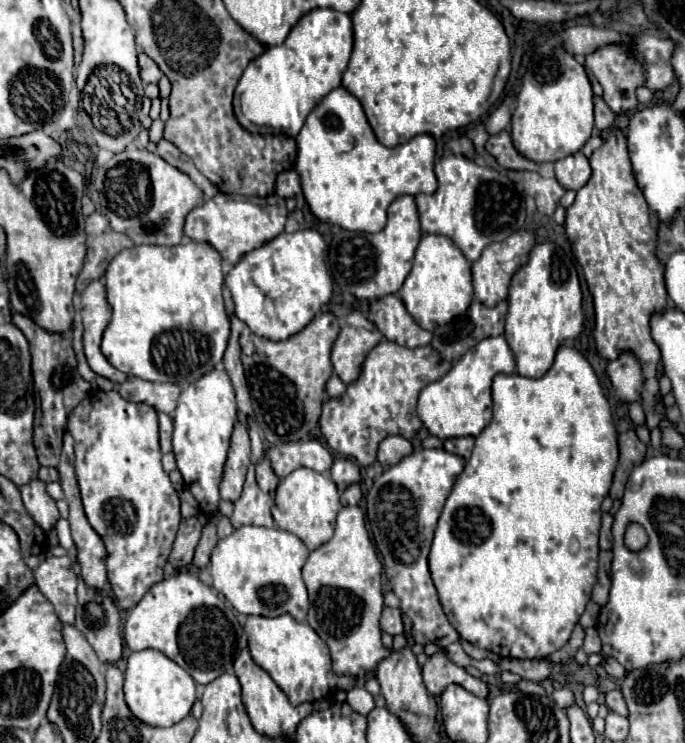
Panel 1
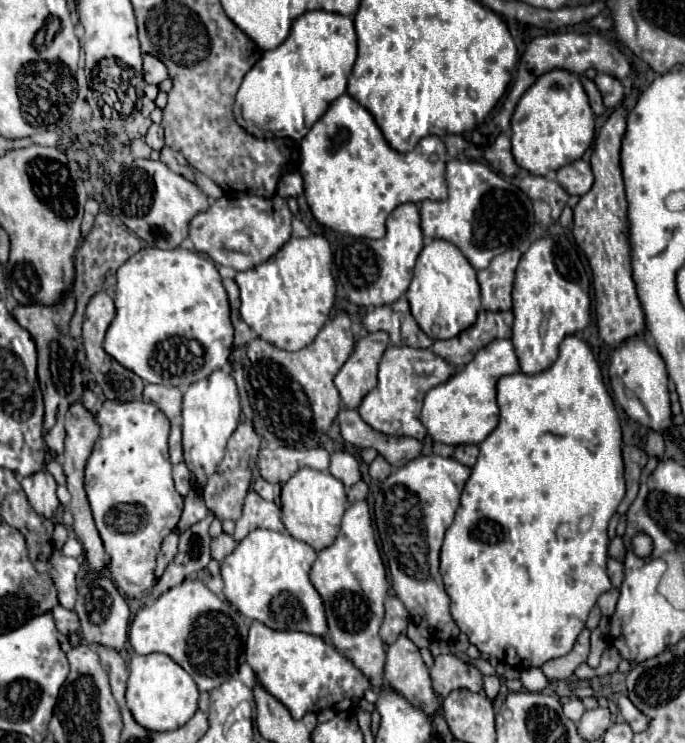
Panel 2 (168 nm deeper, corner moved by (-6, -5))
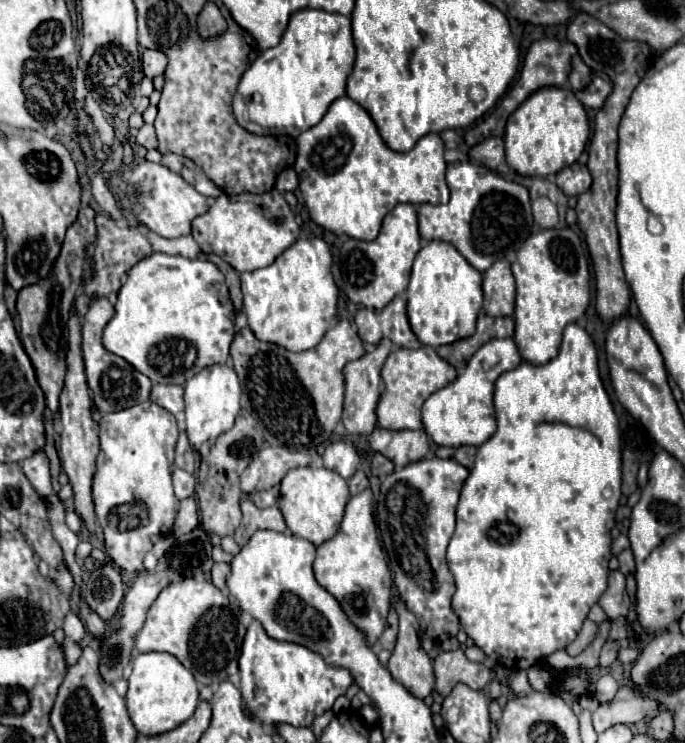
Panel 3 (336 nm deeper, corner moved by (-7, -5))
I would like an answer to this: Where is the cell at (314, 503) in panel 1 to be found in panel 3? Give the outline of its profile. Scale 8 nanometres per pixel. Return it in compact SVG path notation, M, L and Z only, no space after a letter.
M293 468L287 472L287 476L281 480L281 496L279 496L279 510L287 528L315 546L323 544L325 540L333 538L339 530L339 522L343 518L345 504L349 500L349 488L347 482L327 468Z

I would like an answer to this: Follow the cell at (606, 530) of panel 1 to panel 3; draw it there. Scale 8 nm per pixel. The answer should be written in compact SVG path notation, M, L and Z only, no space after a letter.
M627 548L627 550L623 550L621 554L619 554L619 564L621 564L621 572L623 574L633 574L635 572L635 560L633 560L633 552L631 552L631 548Z

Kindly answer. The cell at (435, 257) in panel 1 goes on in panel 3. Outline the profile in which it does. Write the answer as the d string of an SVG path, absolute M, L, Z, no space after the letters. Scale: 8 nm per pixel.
M431 240L413 262L411 282L407 286L407 318L413 334L423 346L453 344L475 332L477 314L483 304L481 272L475 270L449 242Z

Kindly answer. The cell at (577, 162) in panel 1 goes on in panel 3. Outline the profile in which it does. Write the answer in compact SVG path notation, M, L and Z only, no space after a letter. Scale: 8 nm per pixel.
M575 162L557 174L557 186L565 196L579 196L591 188L591 174L587 166Z

